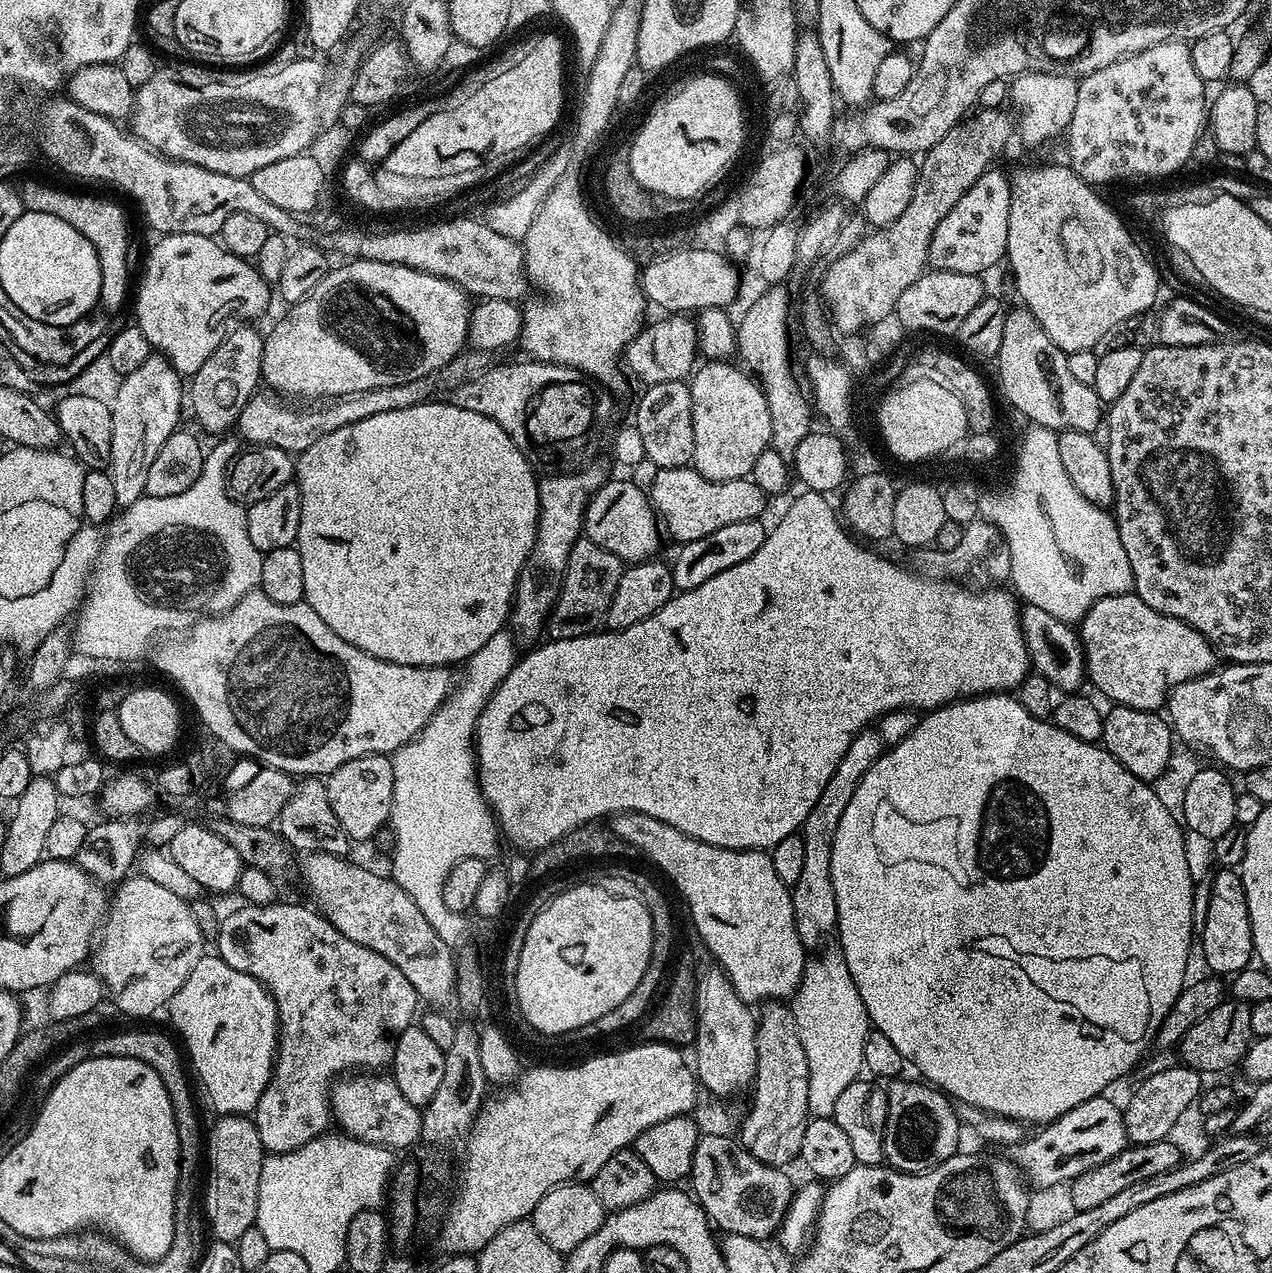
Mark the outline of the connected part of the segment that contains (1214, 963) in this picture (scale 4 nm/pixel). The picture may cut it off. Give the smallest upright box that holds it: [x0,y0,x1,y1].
[1198,868,1253,977]

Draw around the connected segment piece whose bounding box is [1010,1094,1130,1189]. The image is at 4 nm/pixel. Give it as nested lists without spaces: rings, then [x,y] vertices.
[[[1101,1094],[1074,1106],[1074,1110],[1043,1125],[1037,1131],[1040,1132],[1037,1136],[1029,1135],[1011,1149],[1010,1159],[1026,1177],[1029,1185],[1042,1189],[1060,1181],[1071,1182],[1077,1176],[1086,1174],[1086,1170],[1094,1170],[1094,1166],[1110,1162],[1110,1158],[1129,1147],[1121,1105],[1116,1105],[1108,1098]]]

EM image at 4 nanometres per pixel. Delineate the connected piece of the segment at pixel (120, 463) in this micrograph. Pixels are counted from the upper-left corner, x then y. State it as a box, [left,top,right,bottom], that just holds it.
[106,354,186,509]

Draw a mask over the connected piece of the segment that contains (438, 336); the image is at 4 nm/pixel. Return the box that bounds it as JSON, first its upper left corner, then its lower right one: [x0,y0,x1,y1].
[260,259,470,402]

